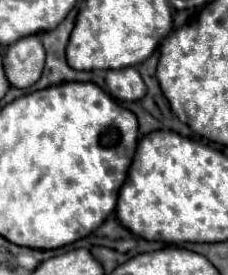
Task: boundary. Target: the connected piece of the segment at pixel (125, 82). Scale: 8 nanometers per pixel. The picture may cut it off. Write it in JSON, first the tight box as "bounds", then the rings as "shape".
{"bounds":[105,68,145,102],"shape":[[[135,68],[109,70],[105,76],[109,94],[119,102],[139,102],[145,96],[145,84]]]}

